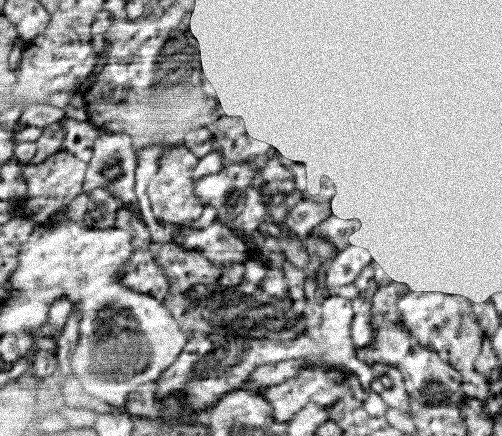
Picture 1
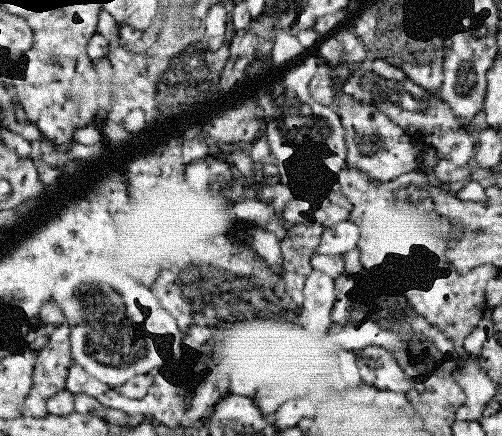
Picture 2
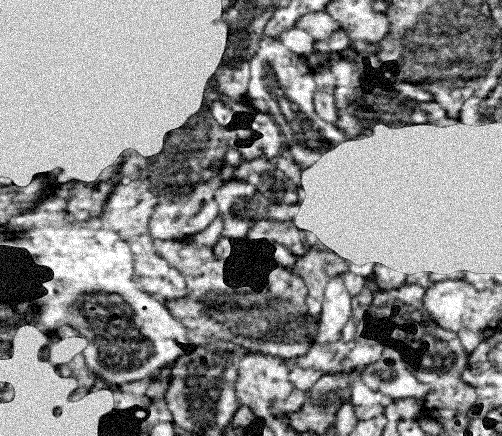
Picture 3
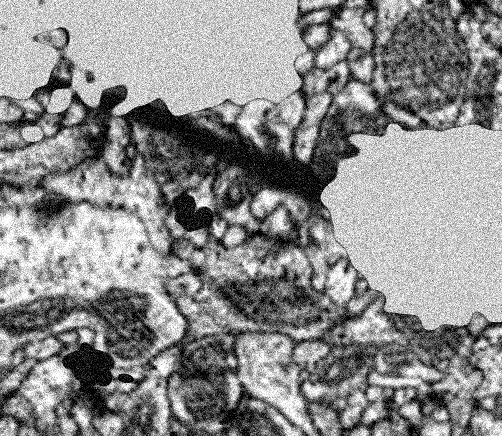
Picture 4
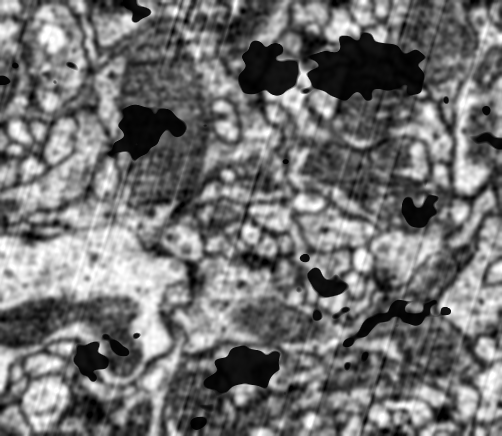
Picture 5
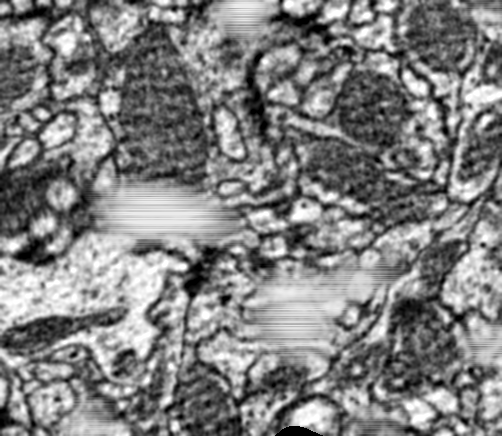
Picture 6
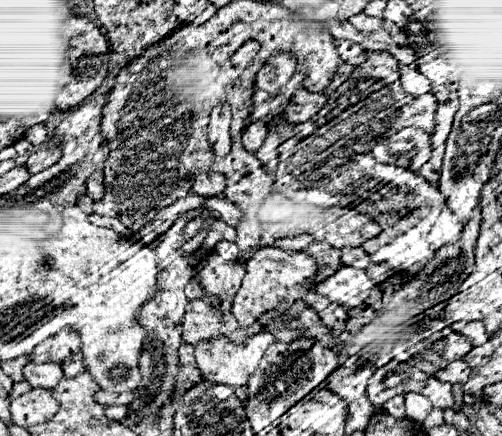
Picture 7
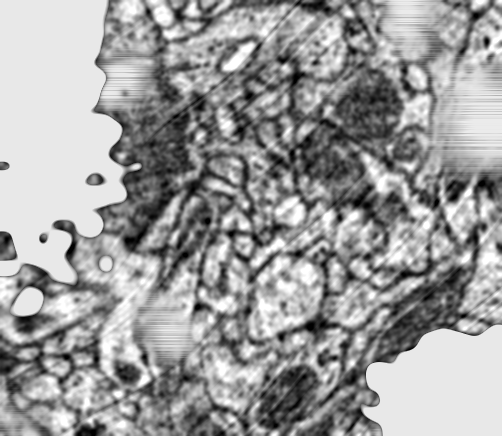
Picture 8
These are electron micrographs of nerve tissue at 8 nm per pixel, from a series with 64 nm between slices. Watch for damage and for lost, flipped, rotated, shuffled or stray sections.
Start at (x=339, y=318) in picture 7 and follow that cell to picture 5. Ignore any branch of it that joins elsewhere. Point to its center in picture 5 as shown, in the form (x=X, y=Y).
(x=354, y=307)

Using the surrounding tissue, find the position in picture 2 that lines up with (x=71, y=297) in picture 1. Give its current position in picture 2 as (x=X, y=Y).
(x=57, y=284)

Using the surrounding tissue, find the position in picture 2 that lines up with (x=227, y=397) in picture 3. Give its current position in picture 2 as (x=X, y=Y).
(x=217, y=393)

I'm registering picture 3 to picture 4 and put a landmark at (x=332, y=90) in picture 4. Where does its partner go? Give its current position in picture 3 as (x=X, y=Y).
(x=338, y=67)

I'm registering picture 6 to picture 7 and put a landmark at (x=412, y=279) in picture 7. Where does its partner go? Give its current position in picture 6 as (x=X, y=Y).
(x=413, y=268)

